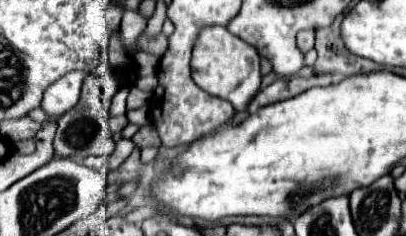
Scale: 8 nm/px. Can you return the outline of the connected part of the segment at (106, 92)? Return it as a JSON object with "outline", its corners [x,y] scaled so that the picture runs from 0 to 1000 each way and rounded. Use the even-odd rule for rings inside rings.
{"outline":[[[217,314],[207,331],[197,441],[187,441],[187,458],[177,475],[163,475],[143,508],[143,551],[138,551],[138,585],[133,585],[138,661],[172,661],[172,653],[271,661],[276,653],[281,593],[276,593],[276,559],[266,542],[266,500],[271,500],[266,458],[271,458],[271,424],[286,381],[291,381],[291,339],[276,314],[271,322]]]}

